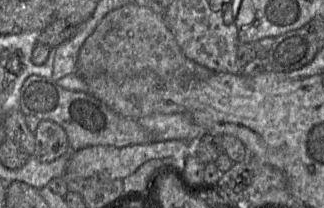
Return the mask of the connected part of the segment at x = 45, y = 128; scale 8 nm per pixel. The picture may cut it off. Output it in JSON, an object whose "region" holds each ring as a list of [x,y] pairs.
{"region":[[[41,120],[34,134],[36,145],[33,156],[41,162],[52,162],[72,152],[65,130],[53,121]]]}

